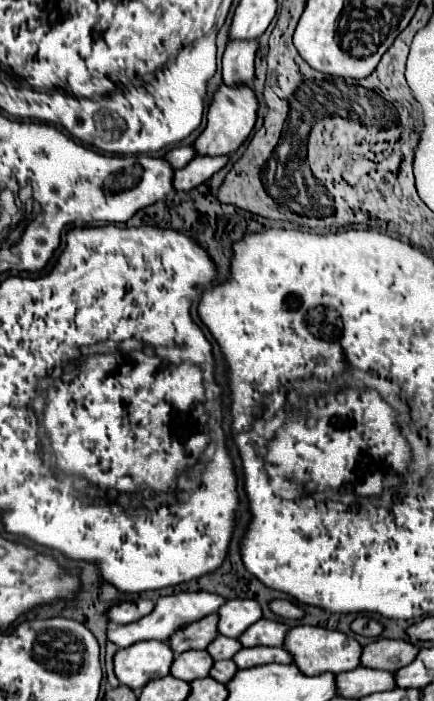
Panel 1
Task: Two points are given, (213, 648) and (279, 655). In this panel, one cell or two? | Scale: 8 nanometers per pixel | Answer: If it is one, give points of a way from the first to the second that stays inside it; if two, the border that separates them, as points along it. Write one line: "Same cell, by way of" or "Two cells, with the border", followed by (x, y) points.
Two cells, with the border (232, 659), (232, 657), (234, 657), (234, 655), (240, 649), (243, 648)

